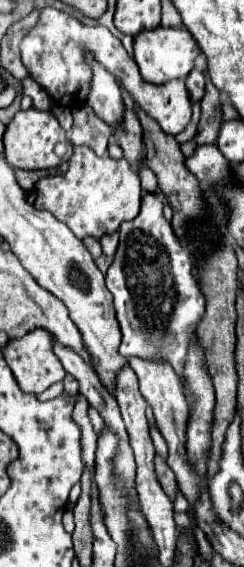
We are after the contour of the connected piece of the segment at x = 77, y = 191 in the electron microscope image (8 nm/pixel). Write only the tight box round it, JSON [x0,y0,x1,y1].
[35,147,141,239]

